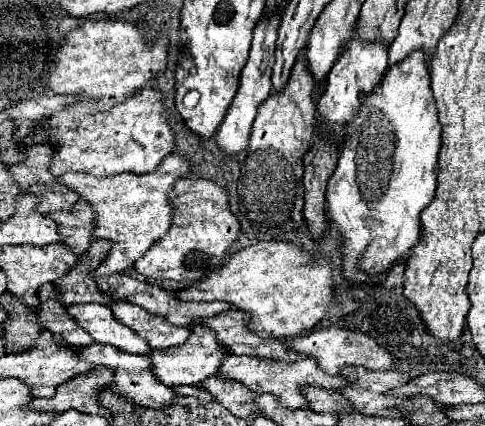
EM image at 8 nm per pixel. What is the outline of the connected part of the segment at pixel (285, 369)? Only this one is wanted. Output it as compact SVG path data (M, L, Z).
M230 355L226 359L226 363L222 363L222 367L220 367L220 375L228 377L228 379L238 379L240 383L246 383L246 387L250 387L250 391L254 391L254 393L272 393L278 399L282 399L284 407L290 407L290 409L302 409L308 405L306 397L302 393L302 389L306 385L316 385L316 387L326 387L326 389L346 387L344 377L326 375L318 367L316 359L312 359L312 357L288 363L288 361L278 361L278 359L260 359L254 355Z

